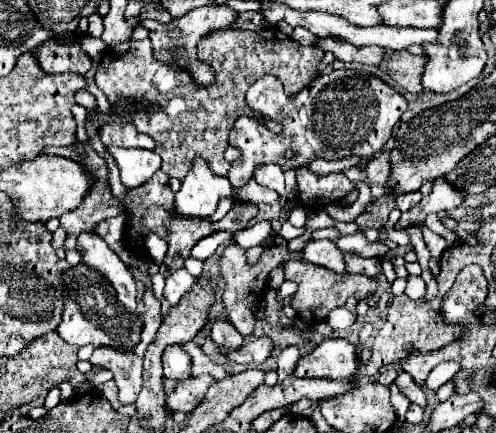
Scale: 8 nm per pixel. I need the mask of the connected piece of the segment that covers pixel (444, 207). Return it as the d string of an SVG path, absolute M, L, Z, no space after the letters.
M437 178L433 182L433 190L429 196L423 196L421 202L417 206L413 206L411 210L403 212L397 226L405 228L411 224L423 224L425 216L431 212L449 212L453 208L457 208L463 198L467 194L463 194L463 190L459 190L457 186L451 186L451 182L447 182L445 178Z

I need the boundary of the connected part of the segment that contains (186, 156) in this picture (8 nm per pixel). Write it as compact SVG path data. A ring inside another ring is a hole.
M269 26L265 30L213 30L197 45L197 57L215 70L215 84L209 88L195 88L191 78L179 67L157 62L151 52L151 40L129 42L127 50L101 58L95 74L97 86L113 106L119 100L133 100L135 110L131 122L143 134L155 138L155 152L163 158L161 170L177 180L183 180L193 166L193 160L201 156L217 176L227 176L231 164L225 162L223 152L227 148L229 130L239 116L253 116L245 102L249 86L265 76L273 74L281 80L287 95L303 90L315 76L319 76L319 62L323 50L315 46L301 46L293 38L285 36L279 28Z

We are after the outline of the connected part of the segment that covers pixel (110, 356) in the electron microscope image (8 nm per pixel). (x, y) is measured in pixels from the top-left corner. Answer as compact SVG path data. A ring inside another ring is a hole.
M99 346L99 348L95 348L89 362L95 364L97 368L107 368L113 372L115 384L119 388L119 400L123 404L135 402L135 398L141 390L141 384L143 384L143 378L141 378L143 360L141 358L131 354L131 350Z

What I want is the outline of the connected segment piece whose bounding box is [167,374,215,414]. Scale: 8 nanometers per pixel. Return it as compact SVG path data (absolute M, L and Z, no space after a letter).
M207 374L181 380L181 382L177 384L177 388L167 396L167 408L189 414L189 412L203 400L207 388L209 388L213 382L215 382L215 380L213 380L211 376L207 376Z

